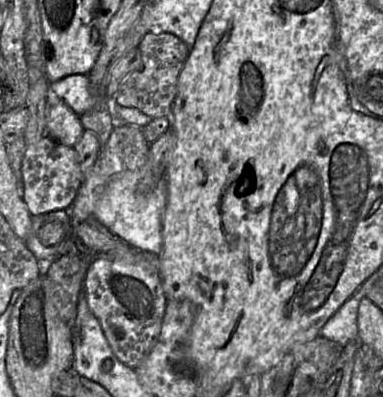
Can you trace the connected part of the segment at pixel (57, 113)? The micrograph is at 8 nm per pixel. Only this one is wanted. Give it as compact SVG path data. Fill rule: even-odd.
M54 94L47 110L46 127L52 138L71 147L74 147L85 130L79 115Z

